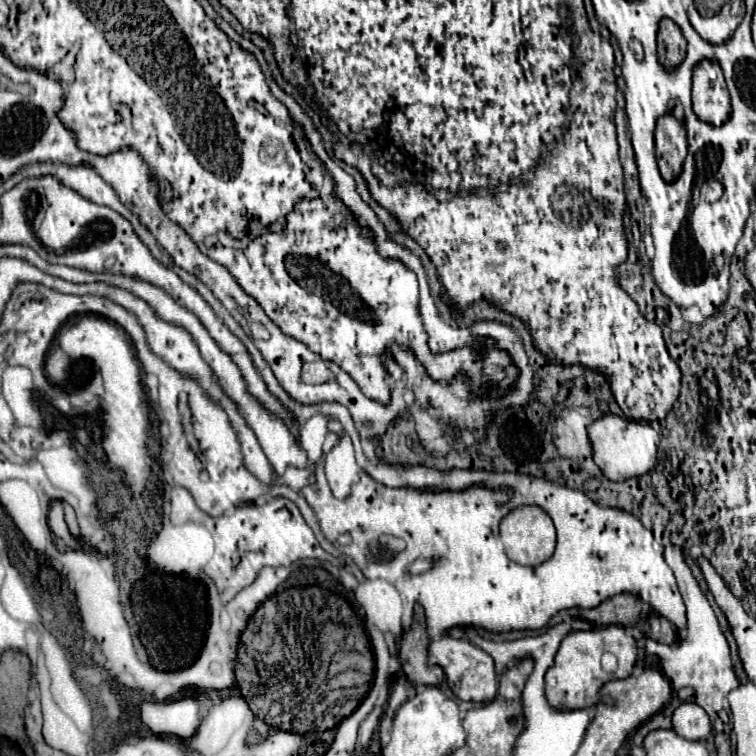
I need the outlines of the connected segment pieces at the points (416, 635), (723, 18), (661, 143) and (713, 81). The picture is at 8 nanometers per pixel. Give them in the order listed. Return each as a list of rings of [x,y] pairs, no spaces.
[[[414,607],[414,623],[400,641],[400,663],[412,685],[440,685],[444,681],[444,671],[440,667],[428,665],[428,635],[424,609]]]
[[[730,3],[722,7],[722,11],[710,19],[704,19],[698,15],[698,11],[694,9],[694,5],[688,7],[688,17],[690,17],[690,23],[694,27],[694,31],[708,43],[712,45],[722,45],[726,43],[732,33],[736,31],[736,27],[740,25],[742,17],[732,17],[730,15]]]
[[[664,115],[656,123],[656,161],[660,175],[664,181],[672,183],[684,165],[684,157],[688,151],[686,143],[686,129],[674,115]]]
[[[702,61],[694,71],[692,109],[700,121],[714,127],[724,125],[732,113],[722,69],[712,61]]]

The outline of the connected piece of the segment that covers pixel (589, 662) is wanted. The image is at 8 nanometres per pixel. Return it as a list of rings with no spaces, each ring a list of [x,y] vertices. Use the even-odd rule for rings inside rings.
[[[608,625],[604,629],[596,631],[576,631],[568,633],[564,641],[560,643],[560,649],[554,657],[554,665],[546,673],[546,697],[548,703],[554,709],[586,709],[598,703],[598,691],[600,687],[612,679],[612,675],[604,673],[600,667],[602,653],[614,653],[618,661],[628,661],[628,673],[624,677],[630,677],[632,667],[636,663],[636,641],[634,637],[626,635],[624,627],[620,625]]]

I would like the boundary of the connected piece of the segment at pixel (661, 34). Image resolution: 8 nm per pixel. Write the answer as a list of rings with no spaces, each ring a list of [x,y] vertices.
[[[662,19],[658,29],[658,61],[668,69],[674,71],[686,57],[686,39],[678,25],[670,19]]]

